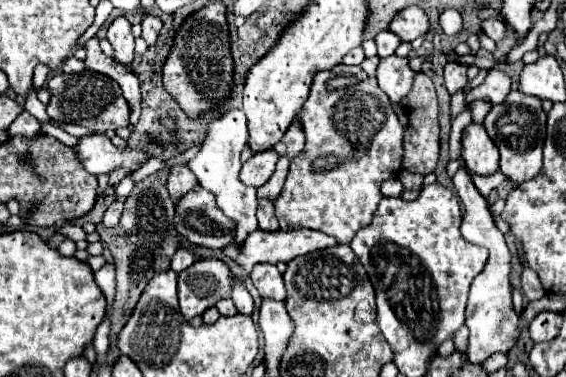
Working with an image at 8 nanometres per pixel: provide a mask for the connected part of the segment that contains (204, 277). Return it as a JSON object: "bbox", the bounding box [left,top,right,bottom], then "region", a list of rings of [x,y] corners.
{"bbox":[179,259,231,321],"region":[[[201,259],[179,273],[179,307],[187,321],[203,315],[219,299],[231,297],[231,271],[219,259]]]}

